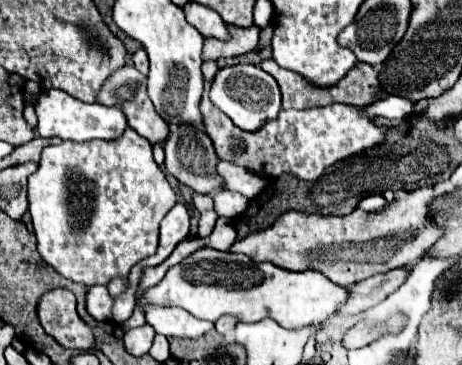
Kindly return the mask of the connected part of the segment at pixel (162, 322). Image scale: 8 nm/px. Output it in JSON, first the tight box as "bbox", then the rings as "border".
{"bbox":[147,307,213,339],"border":[[[147,307],[147,323],[166,337],[197,339],[213,329],[213,323],[197,319],[181,307]]]}

